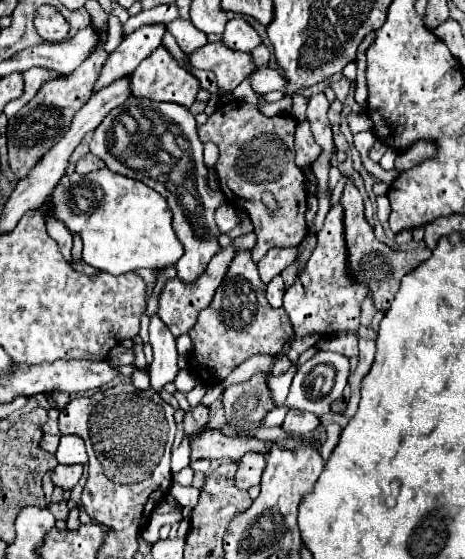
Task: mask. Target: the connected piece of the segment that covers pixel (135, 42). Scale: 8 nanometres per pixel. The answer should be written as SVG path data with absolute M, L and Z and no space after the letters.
M143 25L127 39L123 39L121 45L113 53L109 53L101 69L101 75L93 87L93 93L111 85L121 77L131 77L137 65L145 57L149 57L157 49L157 45L161 45L161 37L165 29L167 29L165 25Z

